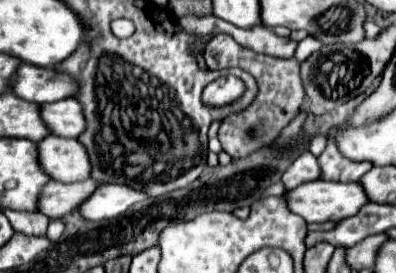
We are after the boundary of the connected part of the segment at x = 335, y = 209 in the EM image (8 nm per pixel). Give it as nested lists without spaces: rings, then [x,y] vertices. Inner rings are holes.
[[[315,179],[315,181],[303,183],[297,189],[289,191],[287,201],[289,201],[289,209],[293,213],[301,215],[307,223],[325,223],[325,221],[339,221],[339,219],[357,215],[359,209],[369,199],[367,199],[367,193],[363,191],[361,183],[335,183],[335,181]]]

